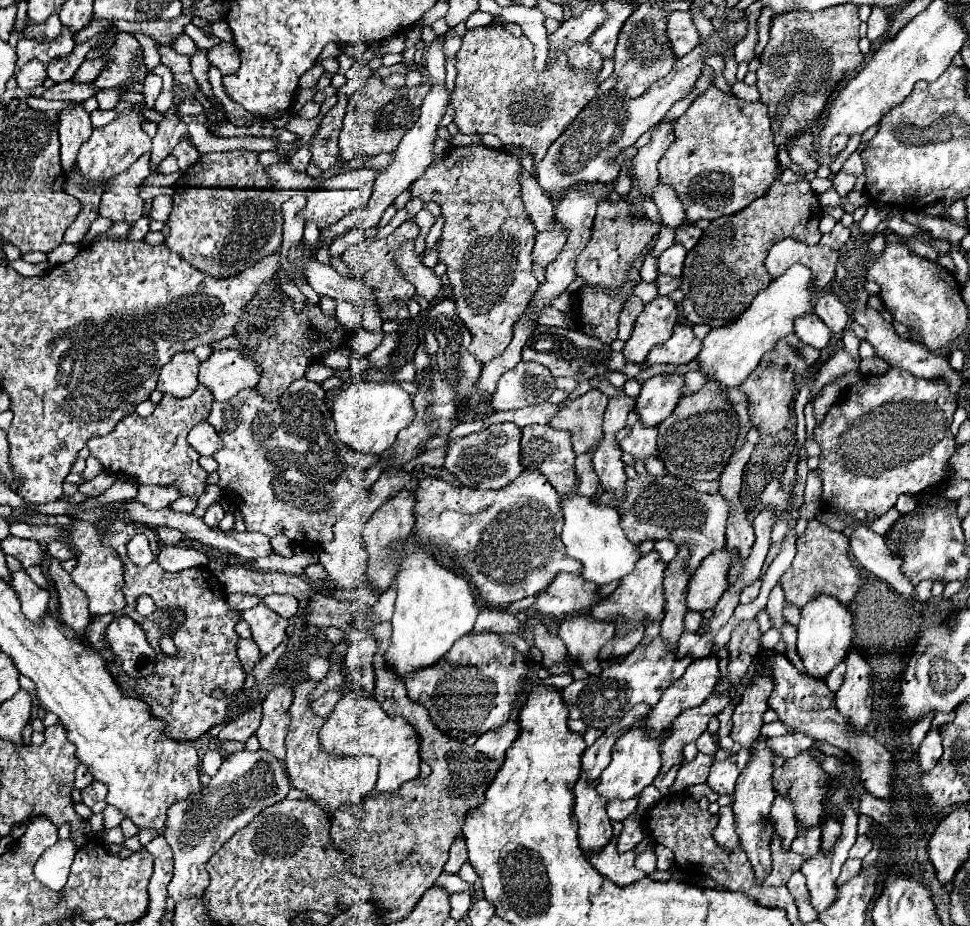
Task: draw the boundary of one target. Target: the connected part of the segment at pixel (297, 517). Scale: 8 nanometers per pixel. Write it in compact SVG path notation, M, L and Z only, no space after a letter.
M297 379L277 401L265 401L257 389L245 389L229 401L215 401L207 421L225 443L215 455L219 463L219 487L243 513L249 531L259 531L267 537L283 533L297 547L317 549L333 539L333 525L345 515L345 509L369 495L369 489L361 487L361 479L365 471L379 461L379 455L357 453L349 449L349 445L341 445L331 411L325 405L325 391L319 383Z

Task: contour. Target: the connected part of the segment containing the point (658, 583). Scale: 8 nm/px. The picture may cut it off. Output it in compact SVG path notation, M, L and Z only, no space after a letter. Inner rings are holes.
M651 551L643 557L639 557L635 569L629 575L625 575L625 579L621 579L615 593L609 595L607 599L603 599L599 605L591 607L591 615L595 619L601 619L601 621L615 621L617 633L625 633L625 631L631 631L635 627L635 625L625 625L625 617L635 619L635 621L641 621L643 617L649 617L653 621L661 621L663 605L665 605L665 591L663 591L665 567L667 565L659 559L657 551Z

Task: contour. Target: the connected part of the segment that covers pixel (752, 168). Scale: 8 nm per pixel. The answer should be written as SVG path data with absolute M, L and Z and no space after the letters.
M711 85L675 121L675 141L659 161L659 177L671 183L685 205L687 221L733 215L759 199L775 181L779 167L763 103L745 103Z

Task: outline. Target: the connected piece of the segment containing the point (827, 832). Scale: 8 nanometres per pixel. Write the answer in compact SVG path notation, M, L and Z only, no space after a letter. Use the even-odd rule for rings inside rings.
M829 815L829 821L821 821L821 831L823 831L821 849L825 849L825 853L829 853L829 849L837 841L837 835L841 833L841 825L839 825L839 821L833 815Z

